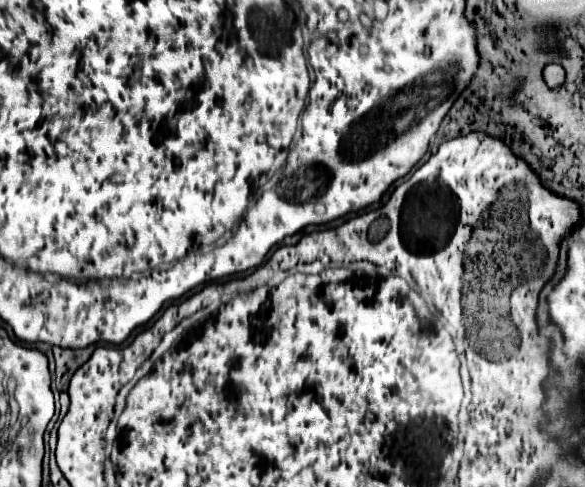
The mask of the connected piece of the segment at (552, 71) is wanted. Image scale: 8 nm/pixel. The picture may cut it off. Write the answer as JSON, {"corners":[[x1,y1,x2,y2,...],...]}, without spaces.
{"corners":[[549,63,549,65,545,65,545,69,543,69,543,79,545,79,547,85,559,87,559,85,563,85,563,81,565,81,565,71,563,71,563,67,561,67,559,63]]}

